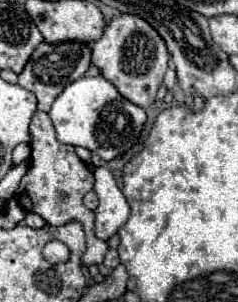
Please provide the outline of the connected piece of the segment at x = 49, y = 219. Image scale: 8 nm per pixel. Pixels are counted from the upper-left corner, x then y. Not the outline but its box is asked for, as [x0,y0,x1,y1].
[16,111,108,265]

